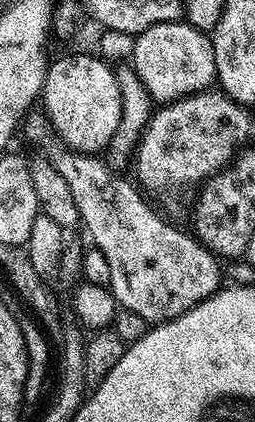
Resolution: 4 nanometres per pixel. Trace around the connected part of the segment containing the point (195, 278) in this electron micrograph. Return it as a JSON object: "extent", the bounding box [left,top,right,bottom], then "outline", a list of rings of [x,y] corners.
{"extent":[20,112,223,323],"outline":[[[28,112],[20,133],[21,136],[23,133],[32,144],[42,148],[39,149],[41,156],[48,158],[52,167],[56,167],[56,171],[60,171],[61,177],[68,183],[72,191],[72,199],[76,199],[79,222],[83,226],[86,224],[86,229],[94,240],[91,241],[93,248],[104,251],[104,259],[108,259],[108,267],[112,271],[108,288],[121,308],[136,311],[136,315],[141,315],[148,323],[175,321],[180,315],[184,315],[189,309],[218,292],[223,284],[222,269],[218,266],[219,258],[207,249],[197,236],[189,232],[186,234],[184,230],[169,225],[149,205],[151,202],[143,196],[139,186],[133,180],[125,181],[122,178],[123,174],[113,169],[101,156],[77,153],[74,149],[68,149],[66,144],[58,140],[52,132],[50,120],[46,118],[45,112]]]}

